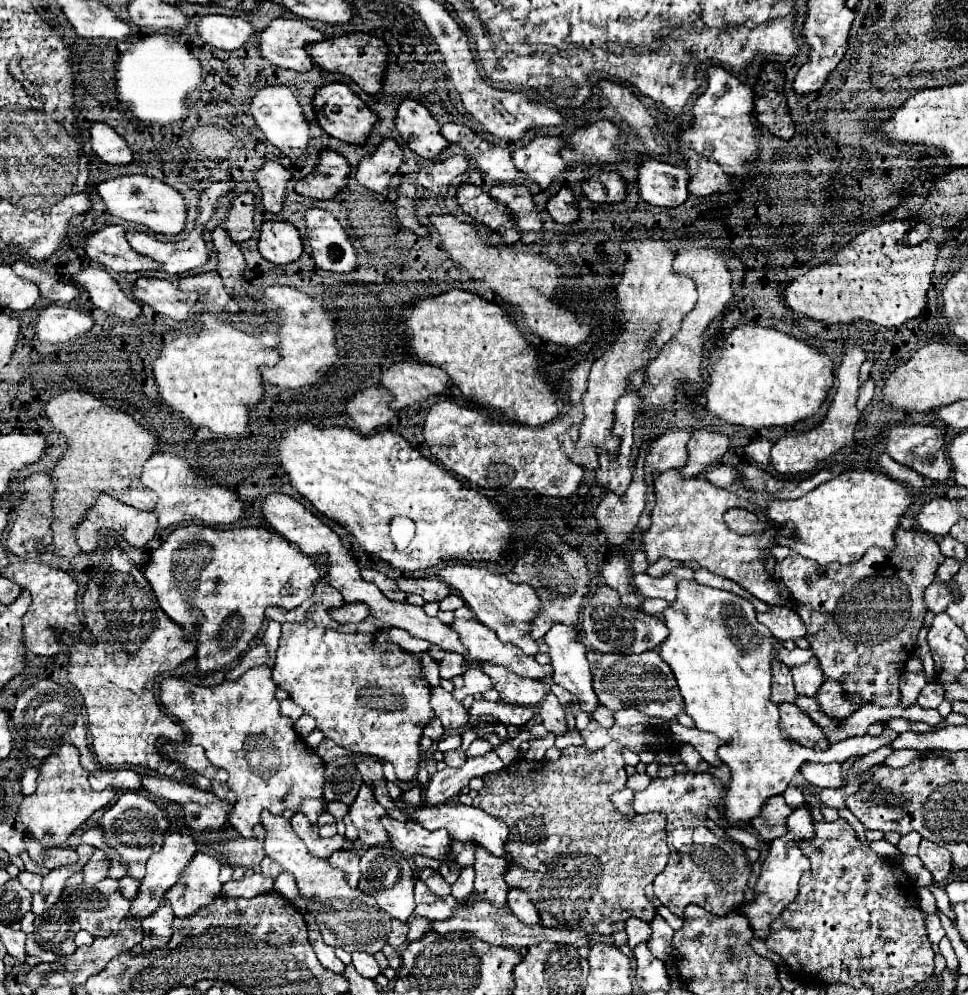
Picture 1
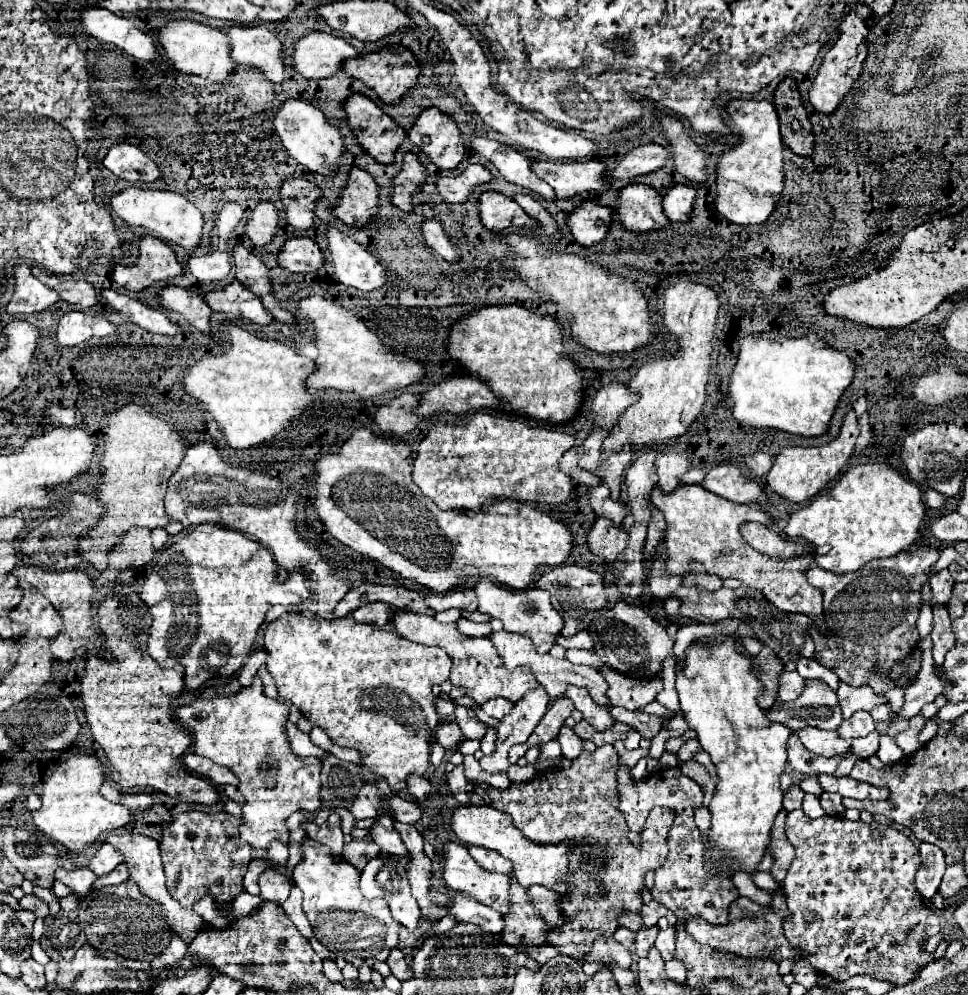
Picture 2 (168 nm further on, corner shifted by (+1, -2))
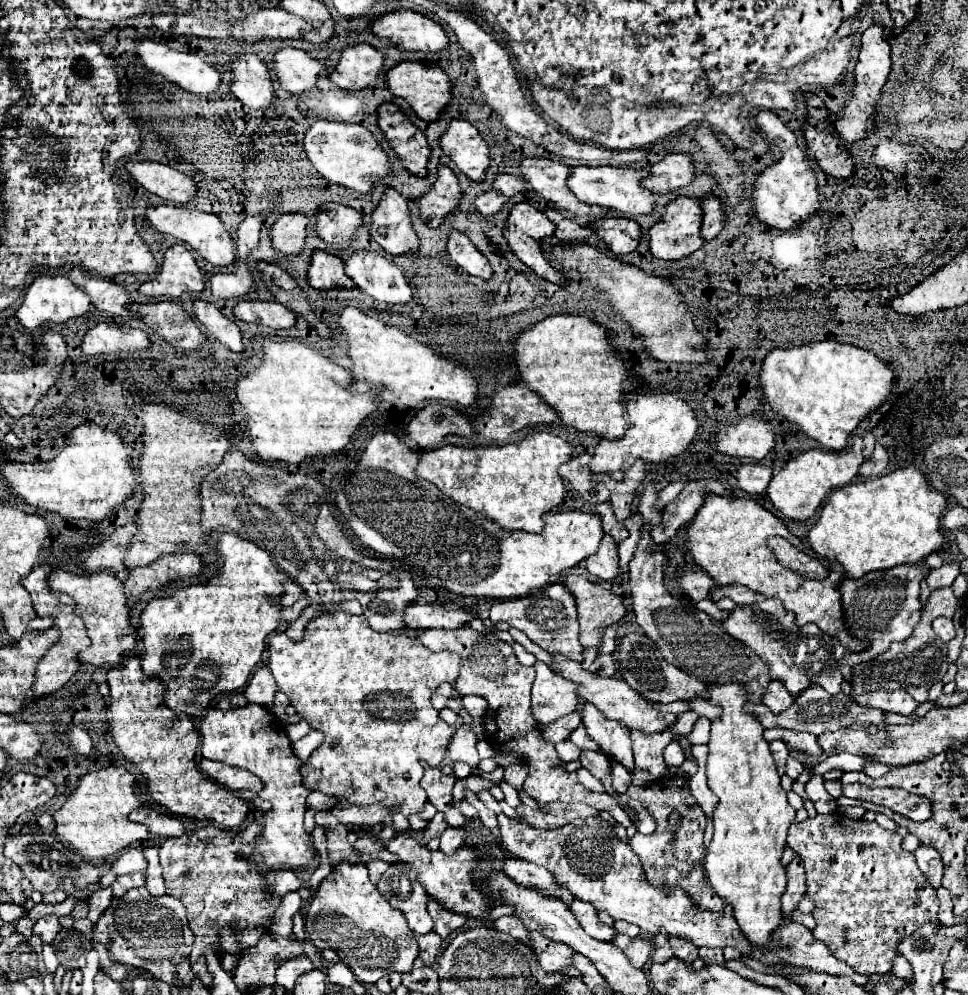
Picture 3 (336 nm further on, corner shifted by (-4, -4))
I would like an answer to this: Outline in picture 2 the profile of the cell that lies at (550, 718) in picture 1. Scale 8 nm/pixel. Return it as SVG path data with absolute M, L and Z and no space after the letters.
M566 725L560 727L558 743L560 743L562 755L564 755L566 759L574 759L578 753L582 753L582 739L576 737L576 733L574 733L572 729L568 729Z

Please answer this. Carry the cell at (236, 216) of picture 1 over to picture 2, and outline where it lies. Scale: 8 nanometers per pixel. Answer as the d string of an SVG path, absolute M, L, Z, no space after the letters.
M260 201L252 211L244 231L248 239L254 243L254 247L264 247L276 233L276 225L278 225L278 209L268 201Z

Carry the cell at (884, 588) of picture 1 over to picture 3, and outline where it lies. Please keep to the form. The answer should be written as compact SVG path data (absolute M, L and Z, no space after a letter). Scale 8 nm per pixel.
M923 563L901 565L887 571L873 571L861 579L845 579L841 583L841 597L843 597L843 611L845 623L855 639L869 639L869 649L863 653L849 653L847 649L837 651L837 665L845 677L851 681L853 665L861 661L869 661L883 651L893 641L905 641L913 633L915 625L921 617L921 603L919 603L919 585L927 577L929 569Z

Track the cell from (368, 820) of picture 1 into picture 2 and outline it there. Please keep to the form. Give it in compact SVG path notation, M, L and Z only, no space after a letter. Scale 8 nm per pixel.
M382 813L382 815L376 817L376 821L374 821L374 825L368 829L368 833L370 833L372 841L374 841L382 851L386 851L386 853L390 853L390 855L408 855L408 851L406 851L402 839L400 839L400 835L398 835L398 833L394 831L394 827L392 827L392 819L390 819L386 813Z

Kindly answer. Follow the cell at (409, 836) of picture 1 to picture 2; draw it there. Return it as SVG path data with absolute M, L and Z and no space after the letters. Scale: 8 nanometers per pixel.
M446 841L440 849L440 861L442 861L442 877L444 883L454 889L454 891L466 891L468 895L472 895L474 899L478 899L480 903L496 909L498 913L508 913L508 875L500 875L500 873L490 873L486 869L482 869L468 853L468 849L460 843L454 841Z

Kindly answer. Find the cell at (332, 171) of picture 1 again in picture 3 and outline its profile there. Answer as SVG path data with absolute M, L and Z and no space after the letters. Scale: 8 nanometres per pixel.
M391 187L373 211L373 225L369 227L369 233L389 255L417 253L421 245L415 229L411 227L407 201Z

